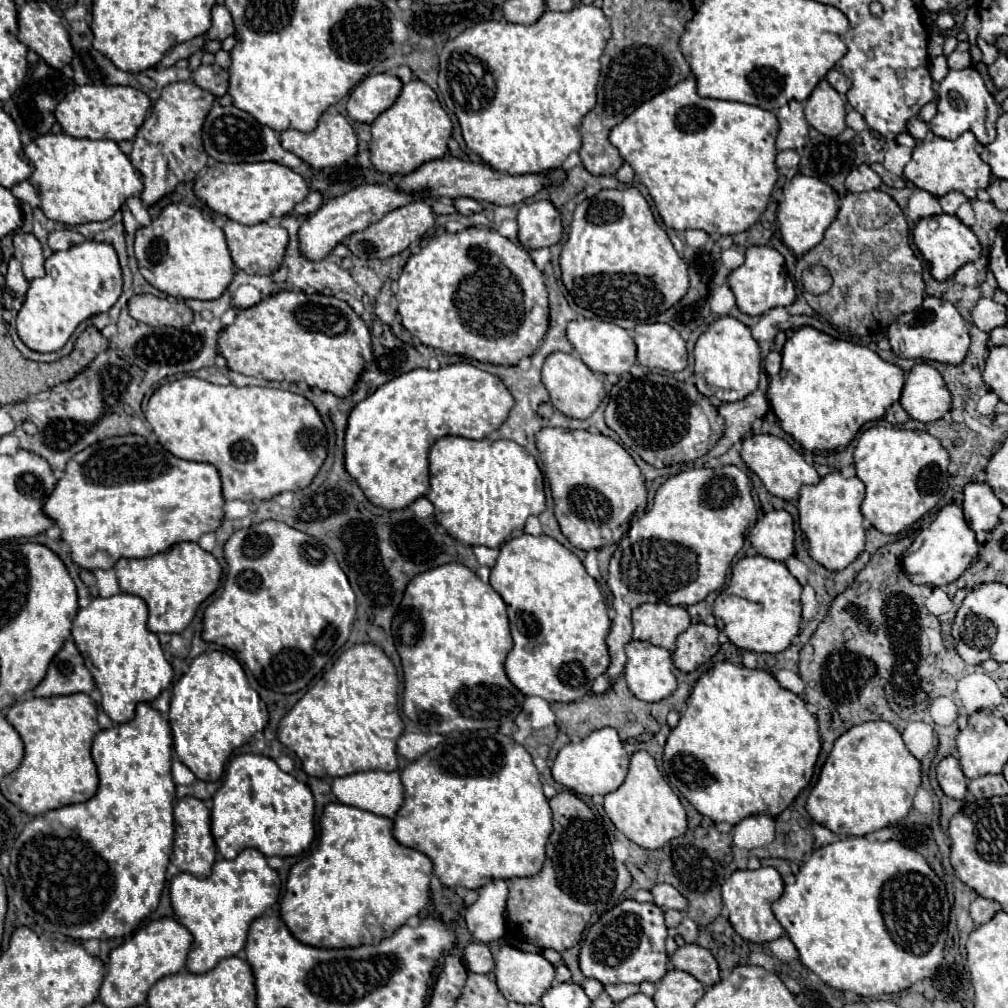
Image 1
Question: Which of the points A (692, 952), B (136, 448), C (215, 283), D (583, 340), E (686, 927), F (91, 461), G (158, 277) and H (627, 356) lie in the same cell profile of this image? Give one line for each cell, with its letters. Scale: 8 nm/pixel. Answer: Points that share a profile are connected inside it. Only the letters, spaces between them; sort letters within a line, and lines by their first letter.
A
B F
C G
D H
E

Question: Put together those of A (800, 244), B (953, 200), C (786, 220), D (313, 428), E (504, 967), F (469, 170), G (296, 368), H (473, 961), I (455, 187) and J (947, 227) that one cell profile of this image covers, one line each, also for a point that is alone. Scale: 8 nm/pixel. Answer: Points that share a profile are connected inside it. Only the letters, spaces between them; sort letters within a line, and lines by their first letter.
A C
B
D
E
F I
G
H
J

